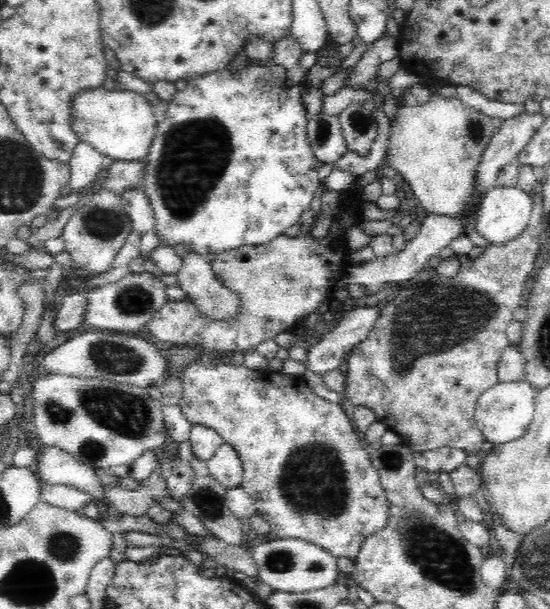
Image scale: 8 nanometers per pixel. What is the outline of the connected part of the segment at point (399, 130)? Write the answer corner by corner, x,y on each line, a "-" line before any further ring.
435,93
423,105
397,108
394,120
390,121
385,167
401,174
427,214
466,217
465,234
475,229
483,201
475,175
497,131
491,118
465,105
456,95
445,98

